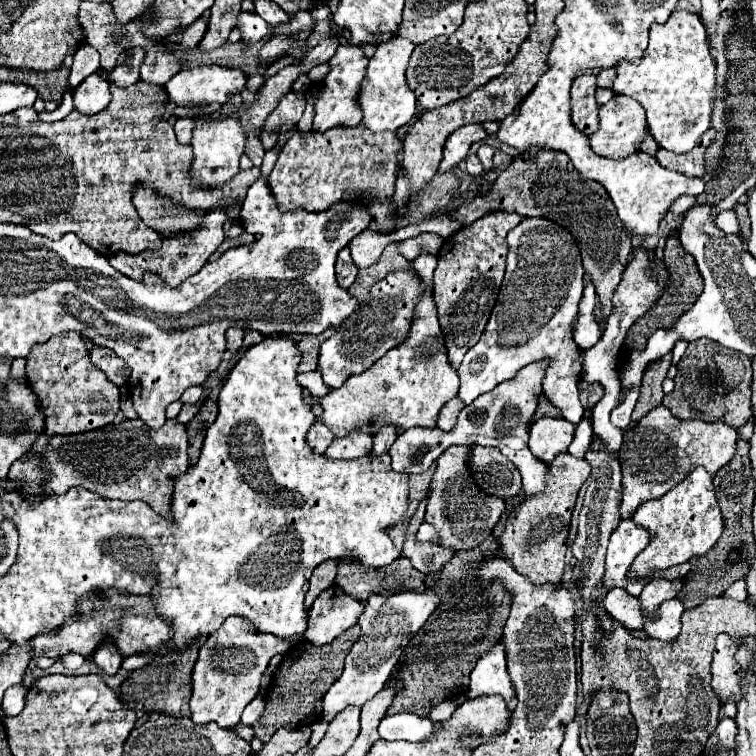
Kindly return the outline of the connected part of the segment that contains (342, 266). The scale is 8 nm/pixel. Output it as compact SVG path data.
M345 246L337 256L337 282L341 288L349 288L357 276L357 266L351 260L349 248Z

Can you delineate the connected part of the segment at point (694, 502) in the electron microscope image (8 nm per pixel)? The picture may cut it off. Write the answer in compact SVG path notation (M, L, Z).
M695 468L681 484L671 488L665 496L655 500L645 500L637 506L633 522L649 532L649 544L631 562L629 572L635 574L637 582L647 584L649 574L655 570L665 570L675 564L683 564L693 556L705 556L715 542L721 538L721 510L713 492L713 482L707 470Z

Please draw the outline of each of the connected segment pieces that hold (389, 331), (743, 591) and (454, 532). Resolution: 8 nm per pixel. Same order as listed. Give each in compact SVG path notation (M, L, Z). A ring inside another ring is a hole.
M411 270L395 272L387 276L387 280L379 280L379 284L371 288L371 300L363 304L355 316L349 316L337 332L321 344L319 372L323 374L323 382L329 388L339 388L349 376L365 372L389 348L399 344L407 336L411 312L415 300L419 300L419 292L423 292L423 284L419 284L419 278Z
M735 580L735 582L725 590L725 596L735 598L735 600L745 600L745 598L747 598L747 584L745 584L745 580Z
M449 446L437 460L435 474L431 478L429 502L425 512L425 522L437 530L437 544L453 550L471 550L481 544L505 510L505 500L483 492L473 478L469 468L469 448L467 446Z

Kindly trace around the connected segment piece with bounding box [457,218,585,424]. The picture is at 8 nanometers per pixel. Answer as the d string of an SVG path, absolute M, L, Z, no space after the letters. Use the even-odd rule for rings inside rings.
M523 218L511 232L509 232L509 264L505 270L505 278L501 284L501 292L497 296L497 304L491 312L487 328L481 340L465 354L459 366L461 390L459 398L469 404L483 392L491 392L499 382L509 380L515 372L533 360L549 358L551 364L547 368L547 376L543 380L543 392L555 404L563 418L577 424L585 412L579 402L579 376L581 376L581 362L579 362L579 346L573 342L573 322L577 316L577 306L583 294L583 264L579 256L579 248L573 236L561 228L559 224L547 218Z

